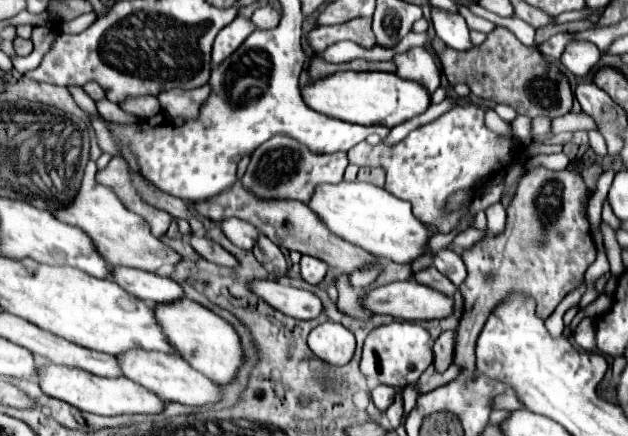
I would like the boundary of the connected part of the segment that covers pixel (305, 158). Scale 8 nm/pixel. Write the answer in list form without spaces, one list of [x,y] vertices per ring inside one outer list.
[[[276,135],[262,143],[250,157],[250,165],[240,179],[244,189],[260,199],[294,199],[308,201],[322,183],[340,183],[344,169],[348,165],[346,153],[312,153],[308,147],[300,145],[288,135]]]

